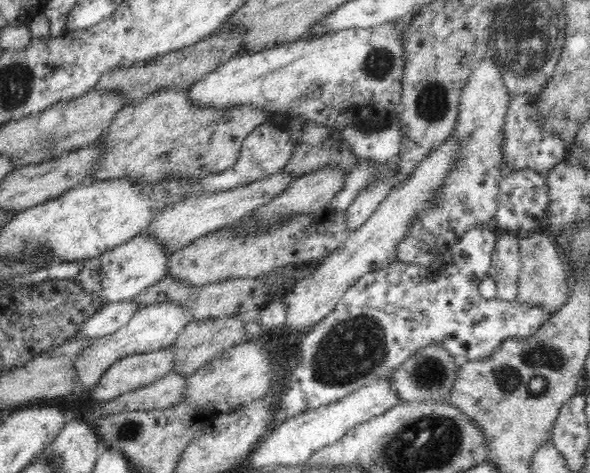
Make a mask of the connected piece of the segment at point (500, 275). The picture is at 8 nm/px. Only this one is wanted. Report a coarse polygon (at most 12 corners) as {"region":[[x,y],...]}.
{"region":[[497,230],[487,276],[497,299],[519,293],[520,235]]}

